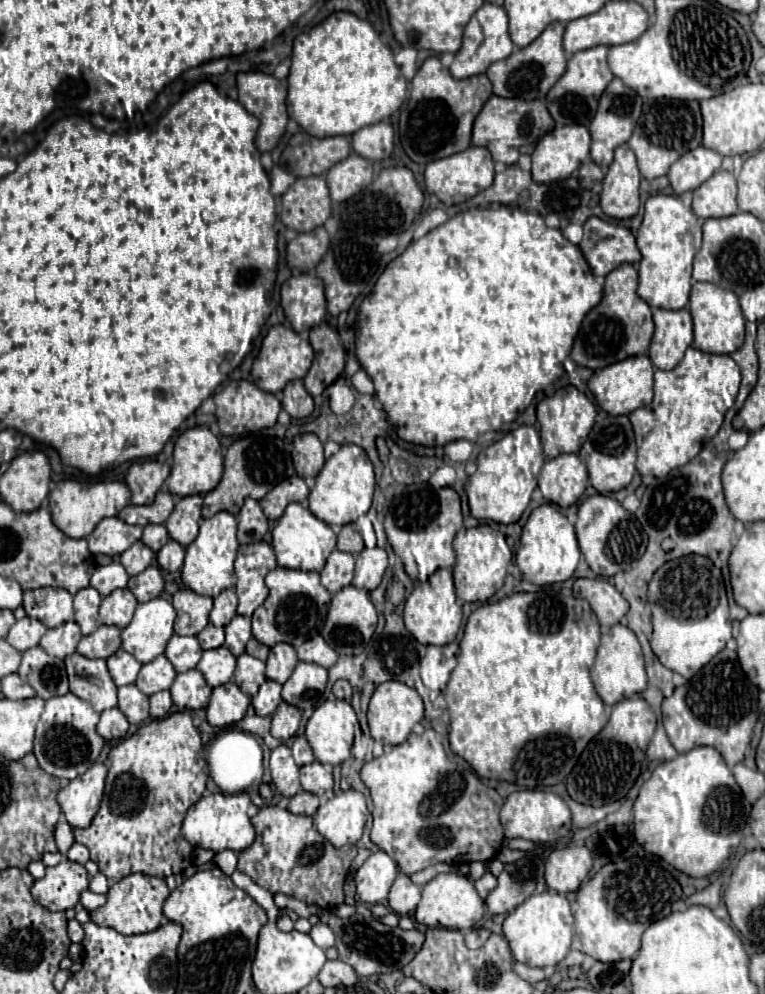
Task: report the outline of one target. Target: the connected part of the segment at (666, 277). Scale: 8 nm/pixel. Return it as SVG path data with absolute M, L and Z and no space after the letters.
M652 195L644 205L644 221L638 229L638 249L642 261L638 267L640 285L638 295L650 305L660 309L684 309L690 299L692 259L702 245L702 221L684 207L678 197Z

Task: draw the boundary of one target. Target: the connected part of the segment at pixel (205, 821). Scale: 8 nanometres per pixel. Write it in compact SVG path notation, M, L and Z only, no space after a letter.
M206 793L198 803L194 803L184 819L182 825L182 835L186 841L194 847L210 849L214 853L222 849L232 849L232 851L244 851L254 843L254 827L248 817L248 805L250 797L248 793L236 793L236 795L226 795L226 793Z

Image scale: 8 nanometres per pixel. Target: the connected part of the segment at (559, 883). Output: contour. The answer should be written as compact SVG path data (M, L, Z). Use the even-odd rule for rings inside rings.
M566 847L552 851L546 861L546 883L558 893L576 891L588 877L594 865L592 853L586 847Z

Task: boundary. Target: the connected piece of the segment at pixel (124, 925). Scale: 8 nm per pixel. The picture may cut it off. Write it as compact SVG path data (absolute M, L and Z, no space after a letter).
M128 875L126 879L120 879L110 887L106 893L106 905L92 911L92 921L104 927L112 927L122 935L140 935L154 931L162 925L164 913L162 905L166 897L170 895L166 883L160 877L148 877L148 875Z

